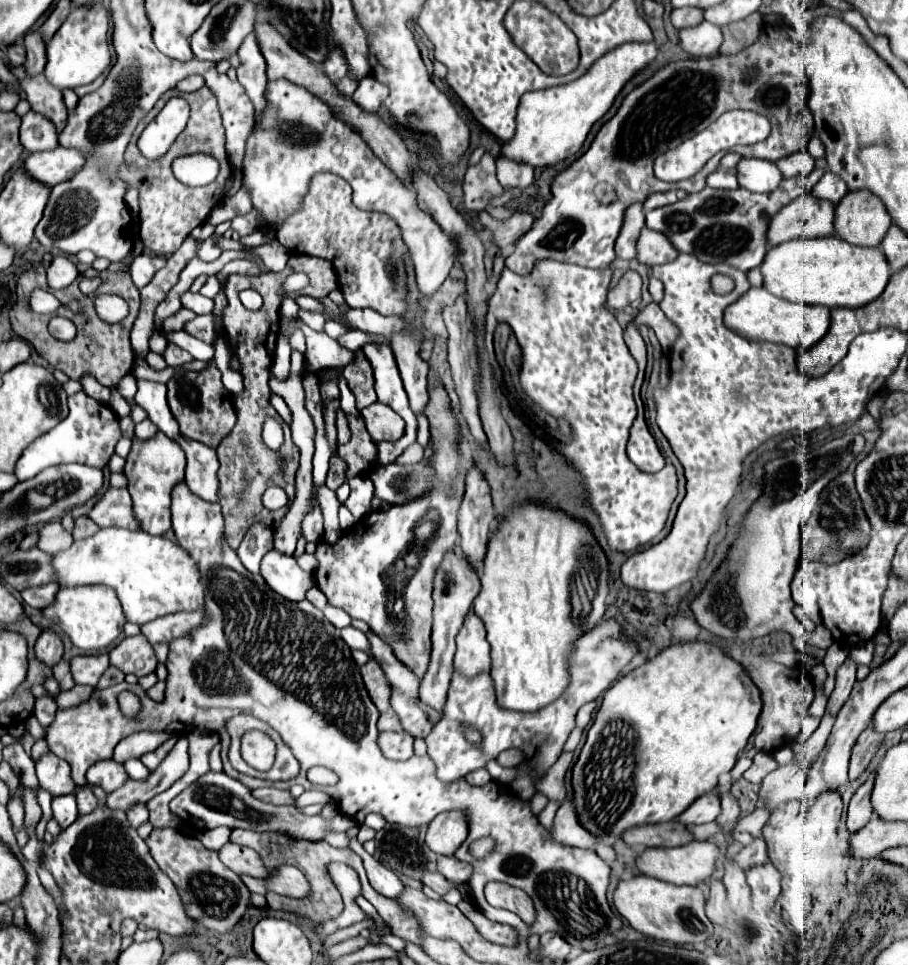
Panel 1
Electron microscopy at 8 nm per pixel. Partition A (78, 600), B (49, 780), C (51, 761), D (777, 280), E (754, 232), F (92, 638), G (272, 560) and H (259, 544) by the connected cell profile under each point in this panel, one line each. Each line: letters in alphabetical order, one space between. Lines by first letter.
A F
B C
D
E
G
H

